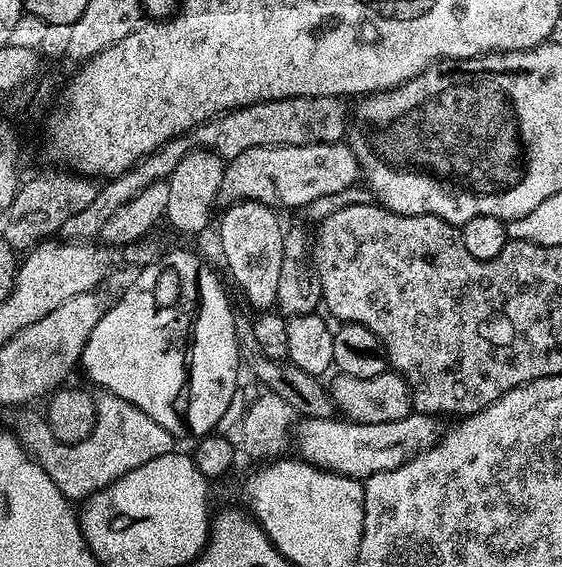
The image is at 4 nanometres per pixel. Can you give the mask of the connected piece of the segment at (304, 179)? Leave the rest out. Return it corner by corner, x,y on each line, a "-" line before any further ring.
345,141
321,142
311,146
261,146
248,148
248,152
240,152
240,156
231,158
225,163
220,198
226,204
244,201
259,202
261,206
271,208
279,208
278,206
305,208
318,197
324,197
329,193
340,193
353,187
359,178
358,158

